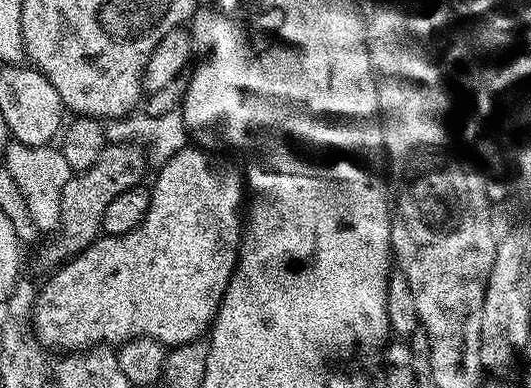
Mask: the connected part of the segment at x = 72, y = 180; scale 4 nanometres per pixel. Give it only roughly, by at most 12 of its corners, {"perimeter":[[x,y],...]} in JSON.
{"perimeter":[[109,143],[70,174],[61,225],[42,249],[60,265],[102,234],[111,197],[144,180],[147,155]]}

